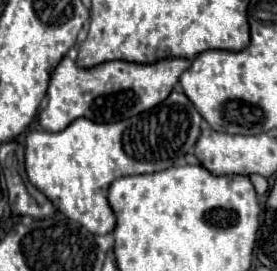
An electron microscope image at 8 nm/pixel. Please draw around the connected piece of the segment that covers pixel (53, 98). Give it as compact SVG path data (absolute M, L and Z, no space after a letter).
M64 56L62 62L52 72L50 86L48 86L48 100L38 116L40 126L48 132L60 132L76 118L82 116L94 122L118 122L132 116L132 102L134 102L134 116L136 116L164 102L172 92L174 84L178 82L180 74L190 64L192 62L188 58L164 58L152 64L112 60L112 62L102 62L94 68L78 68L76 62Z

